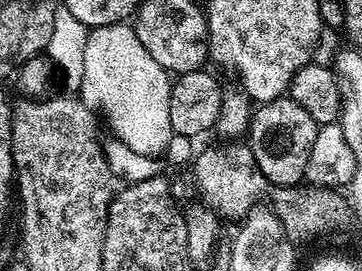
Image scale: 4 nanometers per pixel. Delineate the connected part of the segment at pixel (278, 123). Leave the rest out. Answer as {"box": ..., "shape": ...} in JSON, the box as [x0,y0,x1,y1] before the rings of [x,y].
{"box":[246,97,318,189],"shape":[[[281,97],[269,103],[259,104],[253,110],[252,122],[248,124],[246,142],[254,153],[258,169],[276,189],[289,189],[304,179],[304,170],[314,146],[318,124],[298,101]]]}

